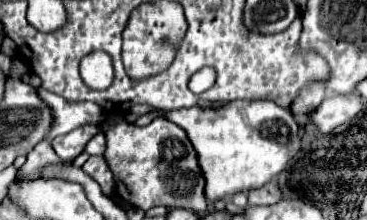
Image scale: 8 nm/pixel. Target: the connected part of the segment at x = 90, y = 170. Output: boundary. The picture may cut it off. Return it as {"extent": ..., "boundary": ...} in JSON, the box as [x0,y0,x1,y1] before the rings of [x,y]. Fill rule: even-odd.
{"extent":[83,156,113,196],"boundary":[[[89,156],[89,160],[85,162],[83,170],[85,170],[95,182],[99,182],[101,190],[103,190],[107,196],[113,192],[113,174],[111,174],[111,170],[109,170],[109,166],[107,166],[107,162],[105,162],[103,156]]]}

